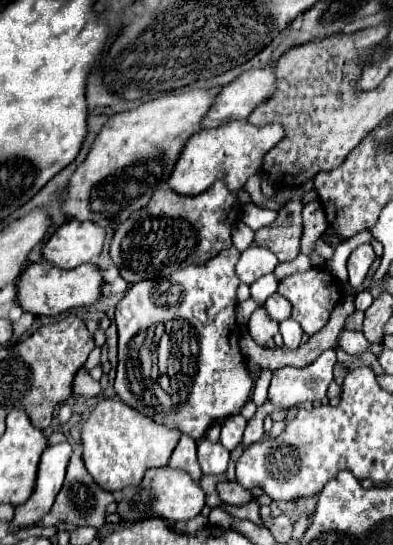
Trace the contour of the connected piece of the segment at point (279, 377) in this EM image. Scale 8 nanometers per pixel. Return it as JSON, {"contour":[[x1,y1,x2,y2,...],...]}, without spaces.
{"contour":[[327,350,305,368,275,370,267,400,279,410,287,410,303,402,323,400,327,386,333,382,335,364,335,350]]}

